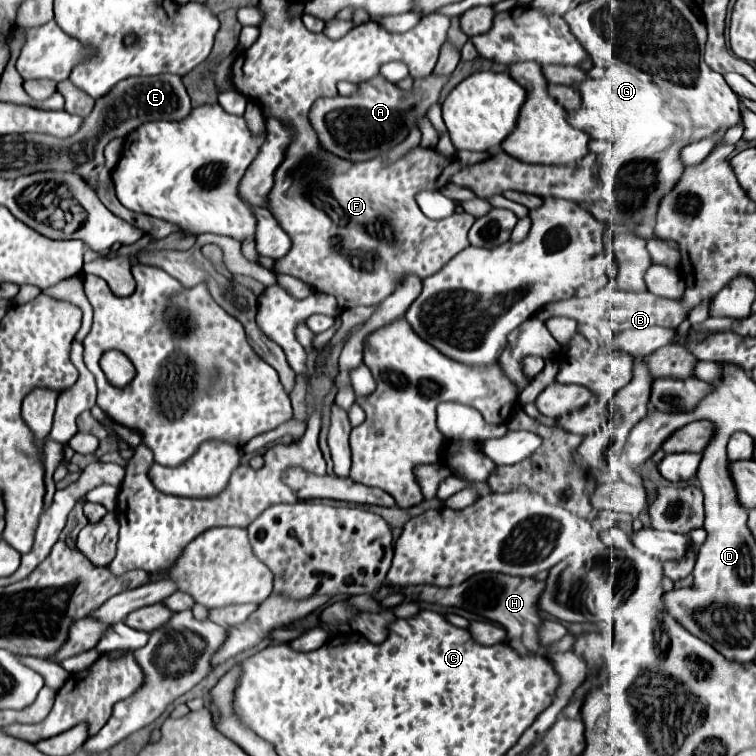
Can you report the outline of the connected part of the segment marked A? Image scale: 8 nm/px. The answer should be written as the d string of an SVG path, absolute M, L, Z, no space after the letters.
M377 75L359 83L357 91L349 97L337 95L329 99L317 99L309 111L309 121L325 151L349 161L369 161L407 139L409 131L417 127L417 119L439 101L445 81L445 77L429 75L427 79L415 79L411 91L403 91L383 75Z

